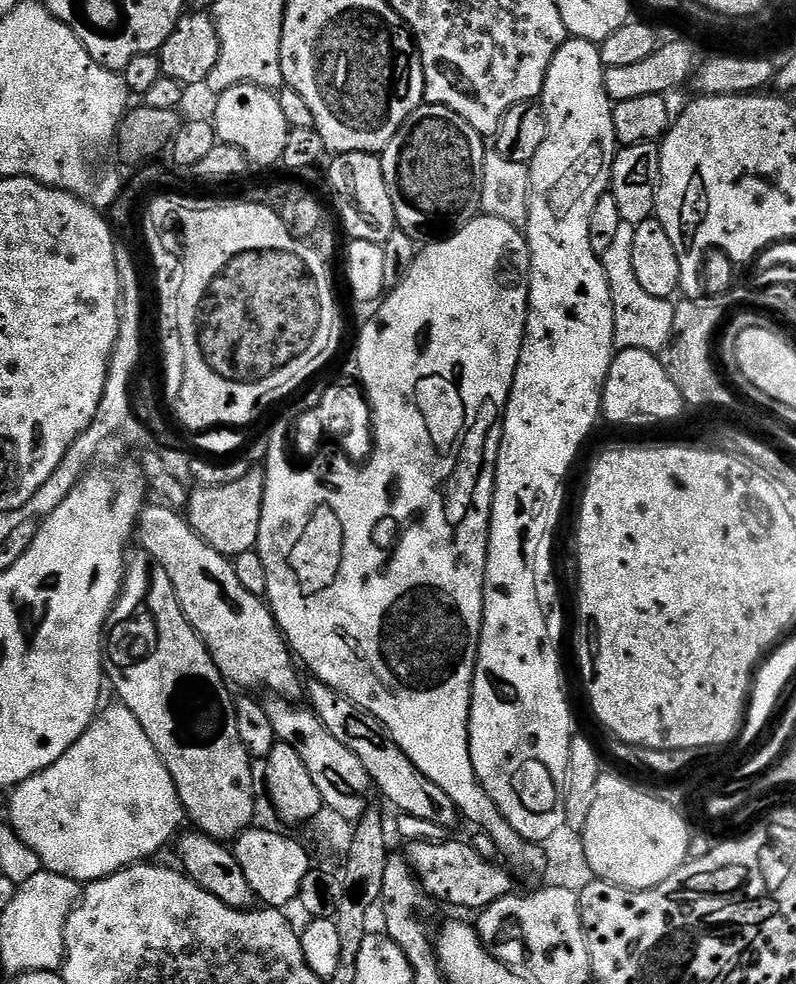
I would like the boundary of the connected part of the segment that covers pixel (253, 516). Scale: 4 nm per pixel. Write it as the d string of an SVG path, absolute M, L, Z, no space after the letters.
M253 470L246 474L246 478L238 478L238 482L230 482L226 486L193 487L186 505L186 519L205 542L214 546L214 550L235 558L256 548L263 501L264 474L263 471Z

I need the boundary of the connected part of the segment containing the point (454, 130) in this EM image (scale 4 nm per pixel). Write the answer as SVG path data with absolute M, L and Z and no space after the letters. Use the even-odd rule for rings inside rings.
M420 105L406 118L406 122L394 134L394 138L380 156L382 174L386 178L386 190L390 190L390 202L394 202L394 214L399 231L413 238L444 238L465 228L469 222L482 212L482 166L486 140L454 110L446 106Z

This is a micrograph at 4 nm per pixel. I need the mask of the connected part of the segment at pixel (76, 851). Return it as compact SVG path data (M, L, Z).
M113 702L109 708L101 707L97 711L96 717L92 719L91 726L82 734L82 738L78 738L78 742L74 742L74 746L70 746L70 750L66 750L66 754L62 754L62 758L58 758L58 762L46 766L46 770L17 784L15 788L11 789L9 796L12 797L8 800L9 817L7 819L18 838L38 854L45 869L81 882L101 880L118 870L130 867L132 864L151 861L155 857L152 856L155 852L160 852L168 843L170 843L169 845L173 843L174 837L181 831L180 823L185 823L186 820L184 807L180 801L180 792L174 786L174 778L170 778L170 770L166 770L158 750L154 750L154 742L150 742L150 738L146 738L146 730L142 730L142 722L138 722L138 718L134 718L132 711L125 704L119 702Z

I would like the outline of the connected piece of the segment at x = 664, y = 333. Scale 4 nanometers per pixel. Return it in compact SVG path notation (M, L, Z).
M620 223L618 235L602 257L614 306L614 345L617 349L646 350L660 354L672 343L676 304L672 300L654 298L654 294L650 294L638 282L634 274L635 229L635 224Z

